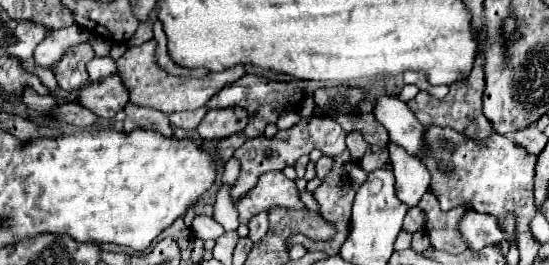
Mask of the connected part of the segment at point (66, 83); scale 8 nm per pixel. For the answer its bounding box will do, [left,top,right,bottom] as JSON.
[53,44,95,92]

